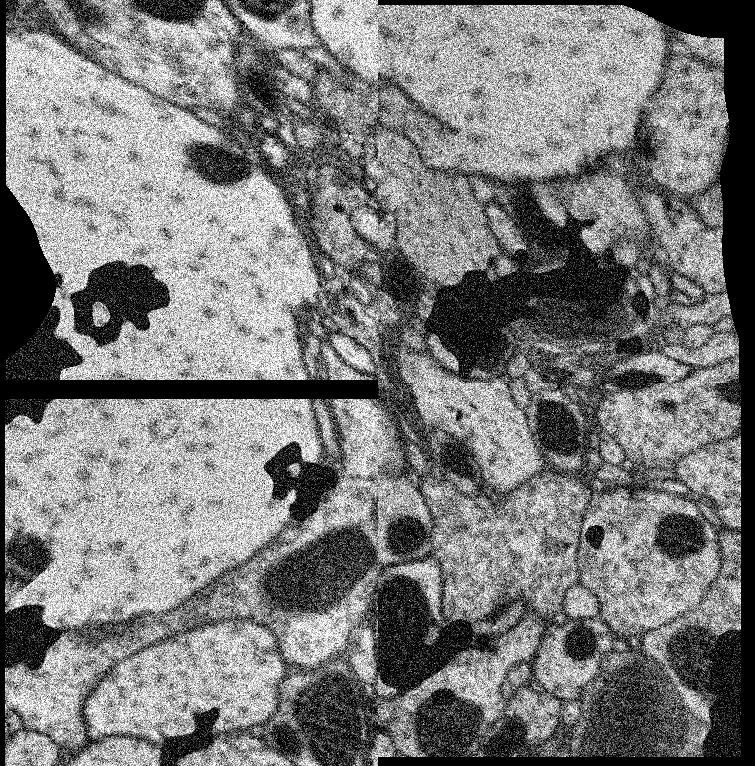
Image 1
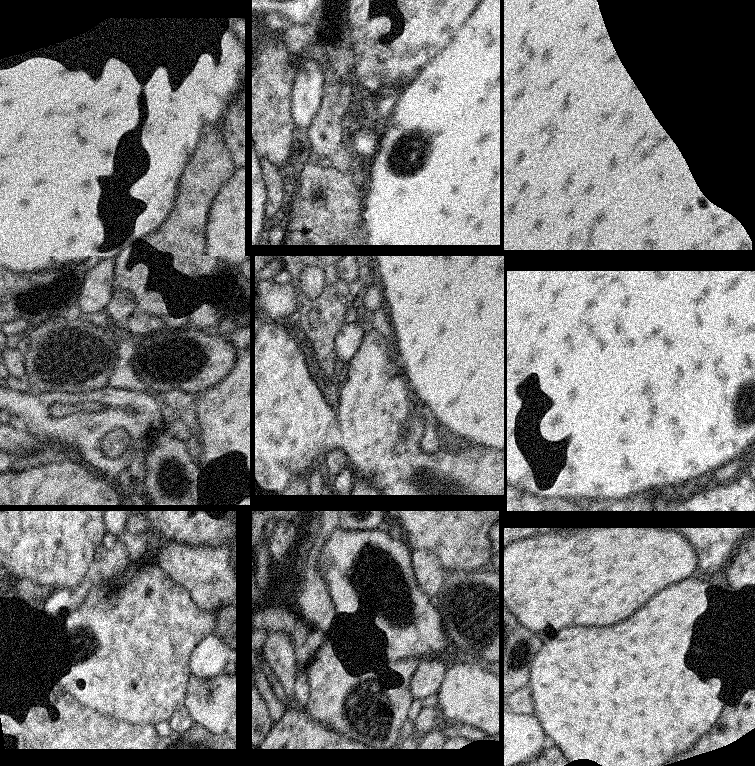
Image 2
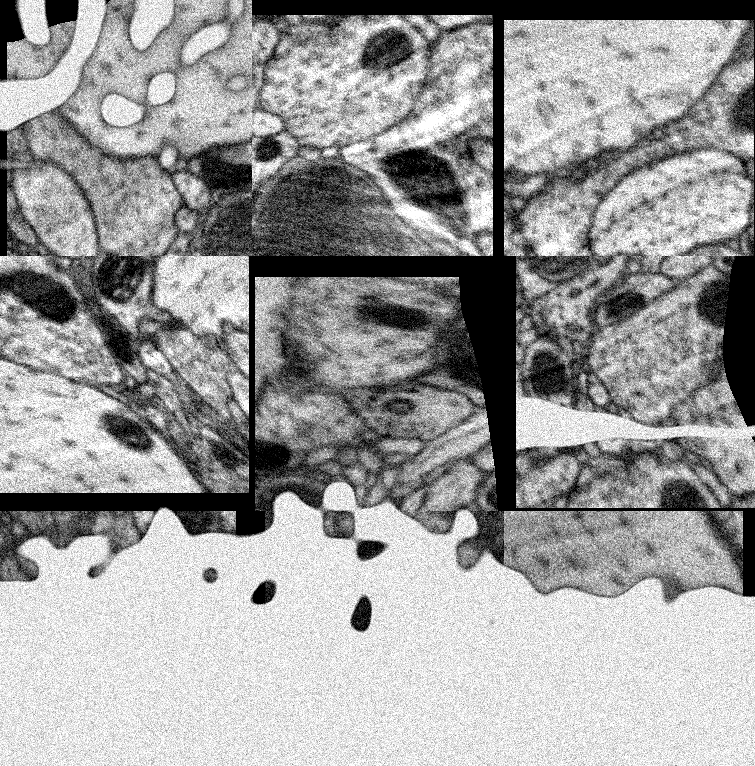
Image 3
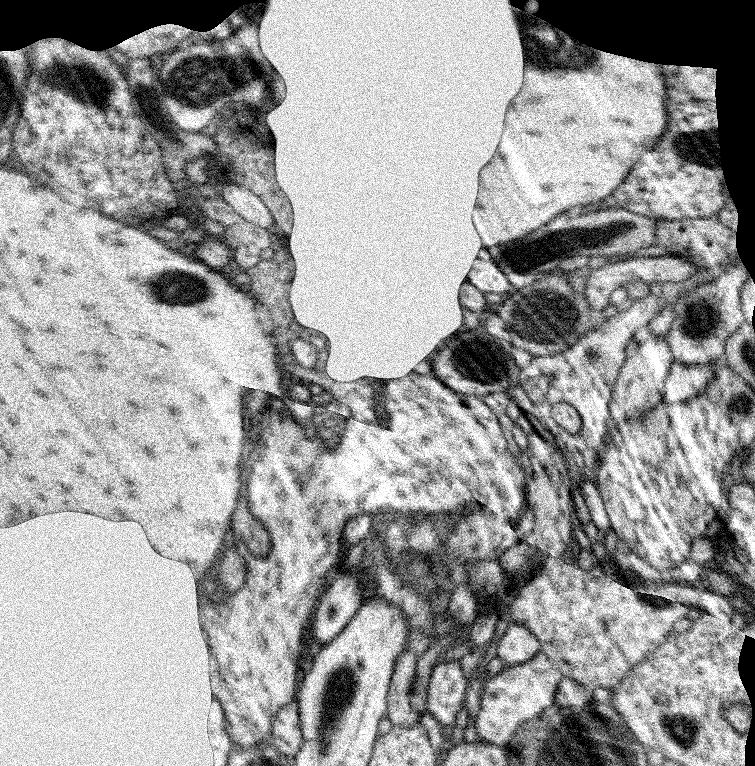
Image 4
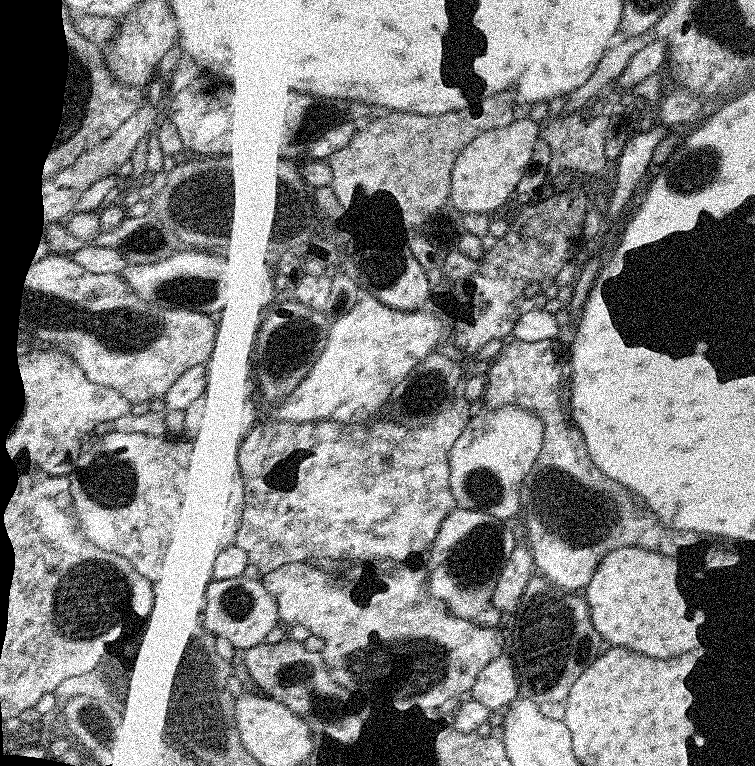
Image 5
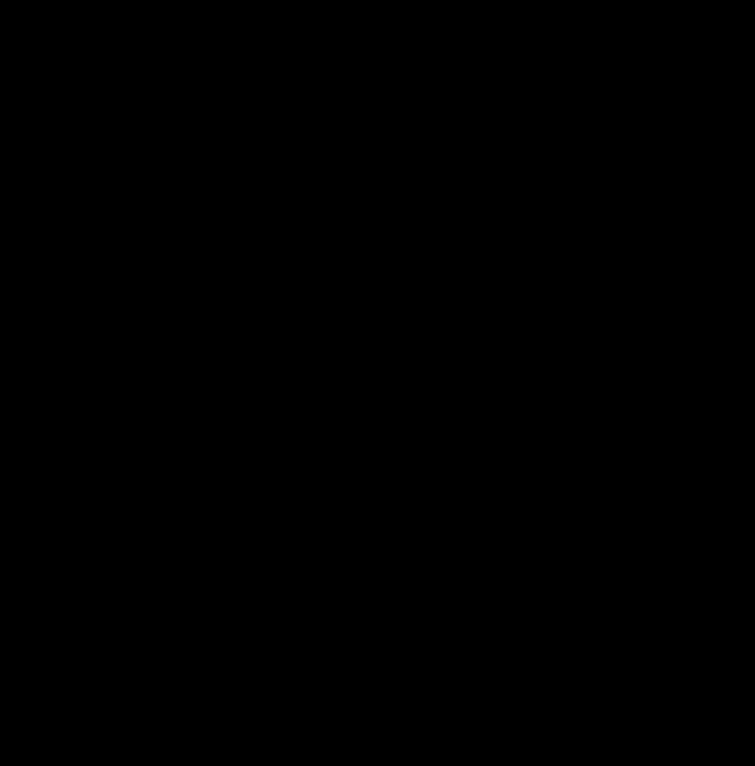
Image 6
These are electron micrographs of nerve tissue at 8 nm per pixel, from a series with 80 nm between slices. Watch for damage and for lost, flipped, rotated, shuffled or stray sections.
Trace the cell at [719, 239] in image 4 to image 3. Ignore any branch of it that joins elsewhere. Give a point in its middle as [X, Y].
[410, 411]

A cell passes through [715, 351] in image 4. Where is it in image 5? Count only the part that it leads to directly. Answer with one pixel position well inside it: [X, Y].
[101, 260]

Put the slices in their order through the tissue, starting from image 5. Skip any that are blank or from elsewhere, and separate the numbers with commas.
5, 1, 3, 2, 4

